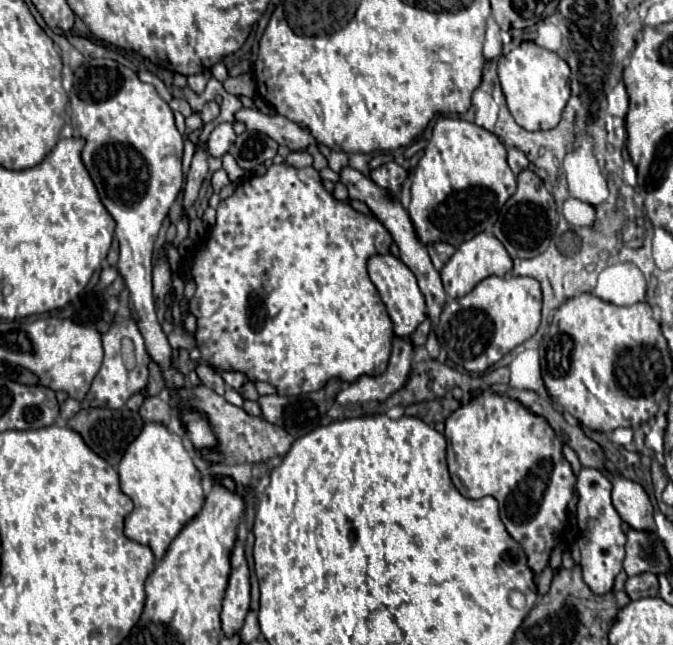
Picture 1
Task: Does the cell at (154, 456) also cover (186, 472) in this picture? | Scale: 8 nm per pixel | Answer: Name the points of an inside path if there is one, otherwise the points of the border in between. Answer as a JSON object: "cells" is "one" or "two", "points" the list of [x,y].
{"cells":"one","points":[[167,469]]}

